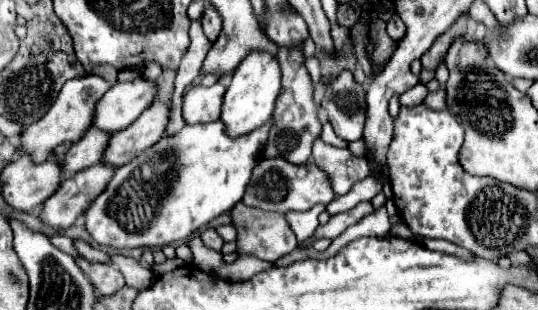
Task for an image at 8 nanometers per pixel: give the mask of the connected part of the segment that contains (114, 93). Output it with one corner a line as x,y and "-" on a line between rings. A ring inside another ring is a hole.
144,76
124,84
118,82
98,100
92,126
108,134
124,130
142,114
142,110
152,104
152,98
154,84
148,82

